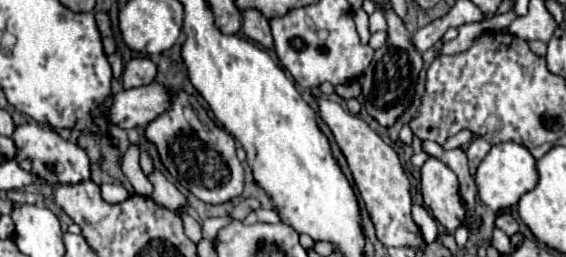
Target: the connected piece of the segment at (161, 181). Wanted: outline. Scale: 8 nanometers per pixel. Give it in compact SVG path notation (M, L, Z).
M154 169L150 175L148 175L148 181L154 185L154 191L152 191L152 199L166 207L166 209L172 209L172 211L178 211L182 207L186 207L186 197L164 177L162 171Z

